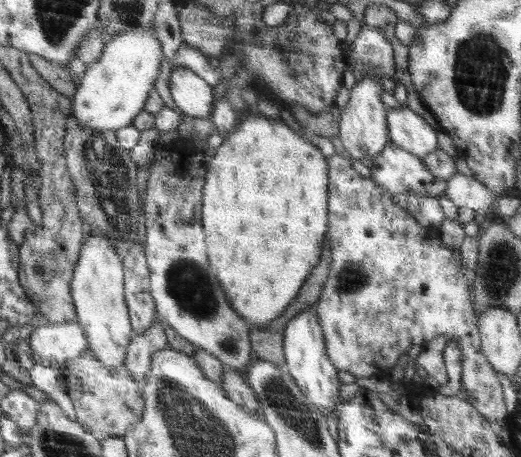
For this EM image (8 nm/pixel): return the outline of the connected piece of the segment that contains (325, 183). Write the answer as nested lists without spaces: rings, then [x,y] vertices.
[[[251,111],[246,119],[240,121],[238,126],[230,133],[225,134],[225,140],[214,151],[211,151],[211,158],[208,161],[208,176],[205,178],[202,191],[202,215],[201,222],[204,225],[205,242],[210,249],[210,267],[213,267],[214,275],[218,275],[218,283],[226,291],[230,291],[230,299],[234,299],[234,305],[238,315],[244,316],[250,326],[268,327],[275,319],[286,313],[288,306],[295,300],[303,283],[310,275],[310,271],[320,261],[322,253],[322,241],[324,233],[329,229],[329,198],[330,179],[329,163],[322,157],[322,153],[308,143],[306,139],[298,137],[285,122],[278,122],[268,119],[261,113]]]

